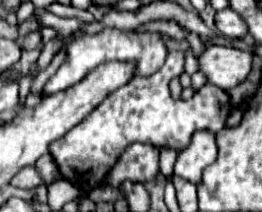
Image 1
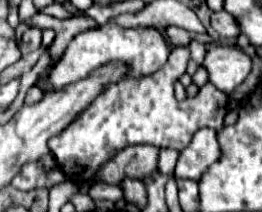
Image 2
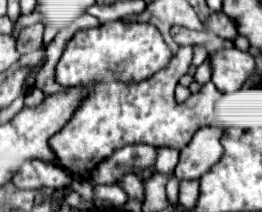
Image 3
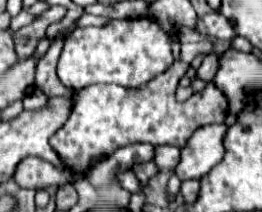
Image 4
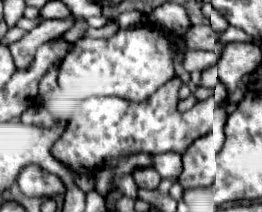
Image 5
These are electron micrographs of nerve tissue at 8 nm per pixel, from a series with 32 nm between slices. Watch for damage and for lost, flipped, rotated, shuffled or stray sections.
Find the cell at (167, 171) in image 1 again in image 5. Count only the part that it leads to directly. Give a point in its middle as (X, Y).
(170, 166)

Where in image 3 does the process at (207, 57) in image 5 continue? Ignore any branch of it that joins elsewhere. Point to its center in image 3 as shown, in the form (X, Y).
(110, 116)

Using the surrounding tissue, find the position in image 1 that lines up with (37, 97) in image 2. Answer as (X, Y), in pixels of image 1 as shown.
(38, 101)

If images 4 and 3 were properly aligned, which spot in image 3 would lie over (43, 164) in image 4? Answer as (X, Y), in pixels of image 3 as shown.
(43, 164)

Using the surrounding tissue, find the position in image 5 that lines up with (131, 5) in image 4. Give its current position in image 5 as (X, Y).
(129, 16)

